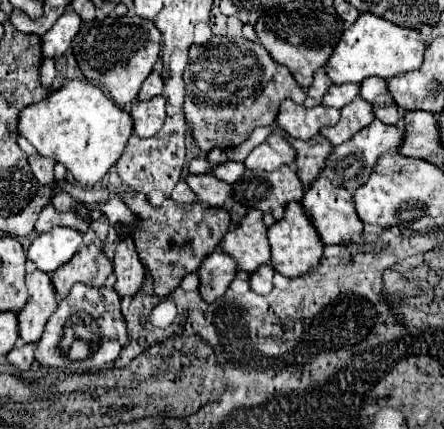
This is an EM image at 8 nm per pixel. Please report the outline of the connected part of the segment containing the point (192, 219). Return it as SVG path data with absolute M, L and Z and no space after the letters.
M123 194L123 202L141 218L137 230L131 226L121 228L121 236L129 234L135 240L141 262L149 268L155 278L155 294L169 296L183 276L197 272L205 256L217 250L221 238L229 230L229 212L223 208L211 208L203 204L179 204L167 198L159 208L151 206L143 194Z

